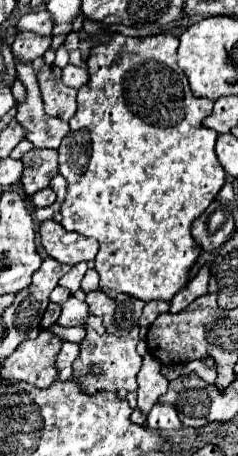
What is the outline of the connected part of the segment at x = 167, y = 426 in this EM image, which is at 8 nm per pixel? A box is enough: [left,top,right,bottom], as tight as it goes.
[146,405,182,431]

